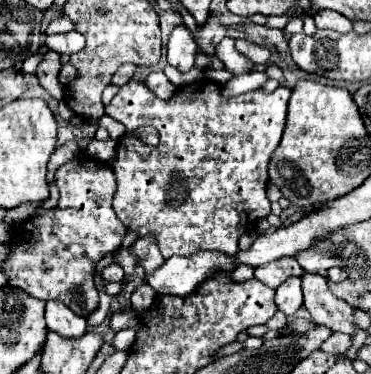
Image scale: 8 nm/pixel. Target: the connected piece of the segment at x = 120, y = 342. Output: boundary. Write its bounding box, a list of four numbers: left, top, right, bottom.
[112,330,134,350]

